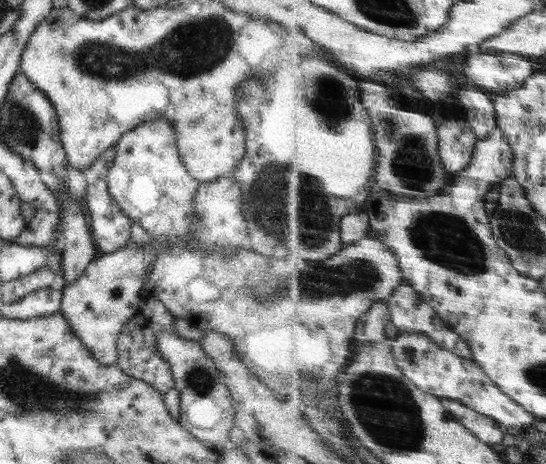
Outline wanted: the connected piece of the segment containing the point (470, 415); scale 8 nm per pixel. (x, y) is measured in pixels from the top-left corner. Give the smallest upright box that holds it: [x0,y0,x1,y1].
[442,397,507,445]

